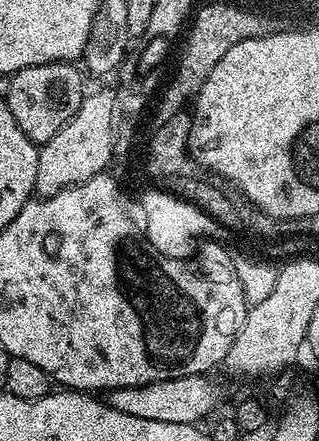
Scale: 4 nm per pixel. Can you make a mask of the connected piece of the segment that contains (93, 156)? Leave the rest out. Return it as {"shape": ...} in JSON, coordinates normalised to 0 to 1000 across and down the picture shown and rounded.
{"shape":[[[295,209],[260,215],[257,238],[150,313],[150,322],[119,338],[113,367],[113,413],[107,433],[141,449],[204,426],[238,422],[251,413],[276,413],[295,399],[323,397],[361,361],[357,320],[364,315],[351,286],[351,231],[357,209]]]}

